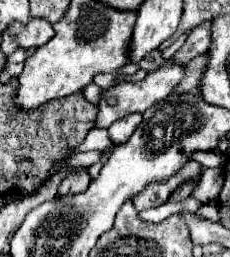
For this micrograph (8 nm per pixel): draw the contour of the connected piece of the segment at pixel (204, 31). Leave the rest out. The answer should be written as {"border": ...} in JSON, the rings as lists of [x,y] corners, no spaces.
{"border":[[[204,22],[202,26],[194,28],[190,32],[186,44],[170,58],[170,62],[174,62],[174,64],[186,64],[194,56],[204,54],[208,50],[208,46],[210,46],[210,24],[212,22]]]}

